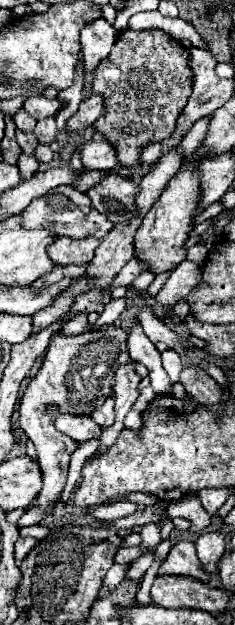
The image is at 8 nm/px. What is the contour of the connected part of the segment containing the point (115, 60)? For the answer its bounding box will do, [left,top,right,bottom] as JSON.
[92,30,192,168]

